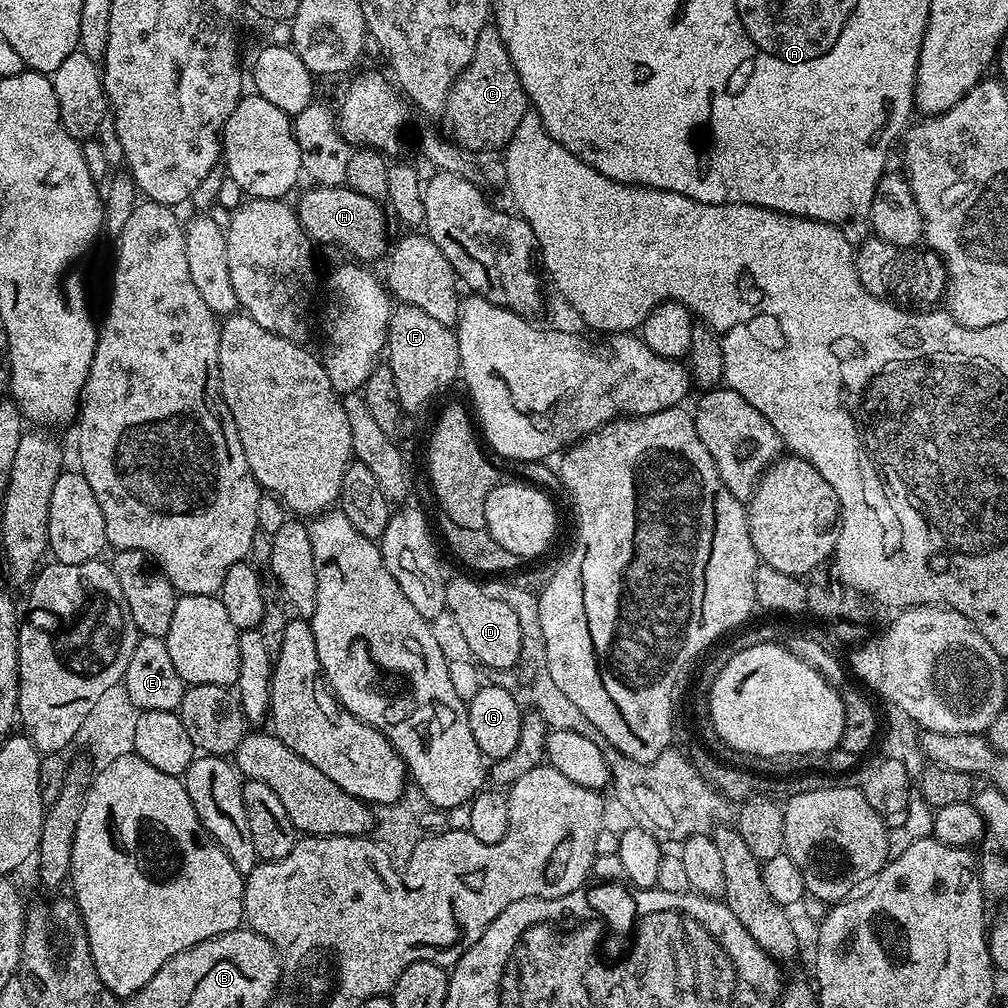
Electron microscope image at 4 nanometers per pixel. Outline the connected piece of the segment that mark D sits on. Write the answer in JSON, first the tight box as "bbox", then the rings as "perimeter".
{"bbox":[445,574,522,669],"perimeter":[[[468,574],[456,576],[446,583],[445,609],[454,614],[462,635],[472,651],[472,659],[477,665],[485,669],[515,668],[522,660],[522,626],[518,614],[506,606],[506,602],[499,600],[491,591],[488,592],[480,584],[475,584],[473,577]]]}

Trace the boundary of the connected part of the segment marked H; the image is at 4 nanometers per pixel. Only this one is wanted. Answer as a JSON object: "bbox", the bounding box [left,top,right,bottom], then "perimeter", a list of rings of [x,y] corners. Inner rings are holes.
{"bbox":[295,186,389,262],"perimeter":[[[312,186],[309,189],[309,192],[301,194],[300,204],[295,205],[296,217],[300,219],[309,240],[317,245],[337,244],[342,251],[349,252],[352,255],[349,257],[360,262],[376,260],[380,255],[381,259],[389,251],[389,217],[382,207],[381,201],[366,198],[366,194],[358,194],[347,186],[339,188]],[[383,211],[386,217],[384,217]]]}

